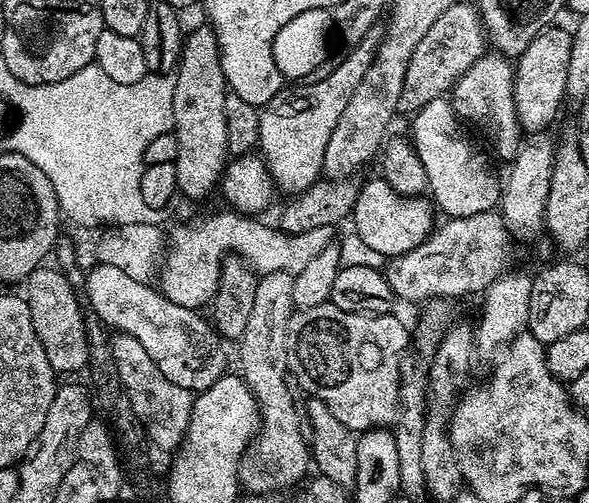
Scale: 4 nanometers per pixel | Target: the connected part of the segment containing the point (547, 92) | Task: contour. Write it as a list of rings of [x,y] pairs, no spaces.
[[[553,24],[548,29],[541,32],[538,36],[534,36],[534,40],[530,40],[530,44],[526,48],[526,52],[522,52],[519,58],[515,59],[514,69],[516,71],[516,83],[514,84],[514,96],[512,97],[512,105],[516,107],[516,120],[521,131],[528,132],[528,130],[536,130],[532,132],[542,132],[556,116],[556,113],[560,110],[560,101],[565,101],[568,89],[566,88],[566,72],[570,68],[570,48],[572,47],[571,33],[566,29],[559,30],[559,25]]]

